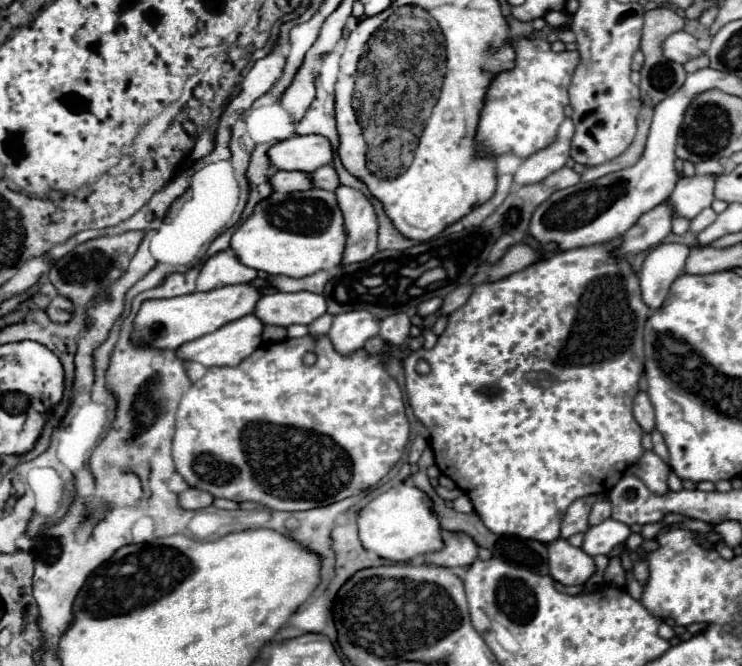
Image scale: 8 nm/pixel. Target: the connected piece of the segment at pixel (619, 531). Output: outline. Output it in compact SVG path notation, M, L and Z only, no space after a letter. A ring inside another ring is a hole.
M605 519L603 523L593 525L583 533L581 549L591 557L609 555L617 545L627 541L629 533L631 531L625 523L619 523L615 519Z

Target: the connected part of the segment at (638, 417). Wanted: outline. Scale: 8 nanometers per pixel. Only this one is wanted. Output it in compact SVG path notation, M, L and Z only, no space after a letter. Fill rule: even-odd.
M639 391L635 401L633 401L633 417L635 421L641 425L641 429L645 433L651 433L655 429L655 413L653 413L653 405L647 397L645 391Z

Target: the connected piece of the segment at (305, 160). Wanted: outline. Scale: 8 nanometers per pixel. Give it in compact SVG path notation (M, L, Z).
M295 135L269 147L267 157L281 171L311 173L333 161L333 151L321 135Z

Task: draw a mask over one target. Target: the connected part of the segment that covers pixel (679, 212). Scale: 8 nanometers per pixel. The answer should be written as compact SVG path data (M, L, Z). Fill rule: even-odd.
M681 177L671 191L671 195L665 199L665 203L671 207L675 217L693 219L699 215L705 207L711 207L713 203L713 183L715 177Z

